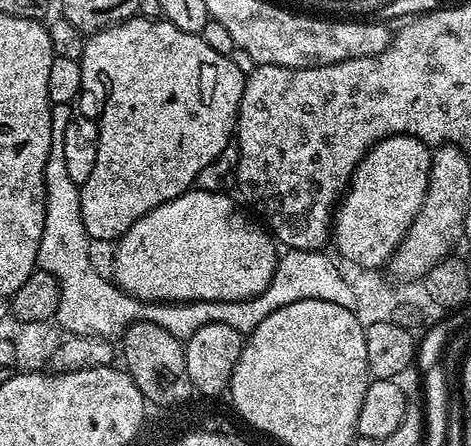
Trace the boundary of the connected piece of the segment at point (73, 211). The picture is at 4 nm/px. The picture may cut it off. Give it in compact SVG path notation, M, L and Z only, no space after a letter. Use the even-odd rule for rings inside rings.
M57 103L51 109L51 148L45 161L45 229L41 233L38 270L53 273L59 279L61 301L57 305L55 319L67 335L84 335L94 339L110 339L122 336L127 327L135 322L152 322L159 325L173 337L185 341L197 329L205 325L220 323L238 331L249 333L269 313L293 301L316 299L333 301L333 305L353 308L357 297L351 288L352 280L335 268L329 256L318 251L288 250L287 256L276 262L275 270L267 288L251 299L241 299L237 303L221 301L201 301L200 303L147 303L126 295L106 274L100 274L89 259L87 230L81 221L80 184L71 176L67 164L67 126L72 126L72 104Z

